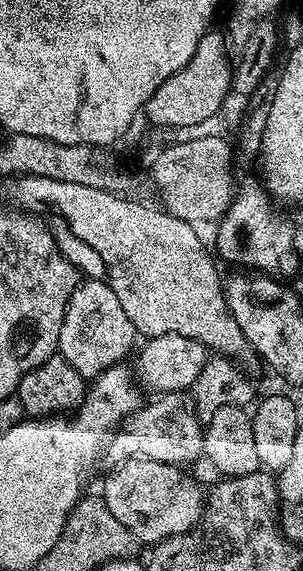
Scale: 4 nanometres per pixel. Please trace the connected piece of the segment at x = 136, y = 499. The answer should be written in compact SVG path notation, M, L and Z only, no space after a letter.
M130 458L129 461L116 465L116 470L107 478L107 483L103 486L101 497L103 503L129 528L129 532L135 538L136 543L151 542L158 544L172 538L175 534L189 532L199 525L203 517L205 505L205 490L199 482L195 480L186 469L169 462L158 462L157 460L145 460L144 458Z

